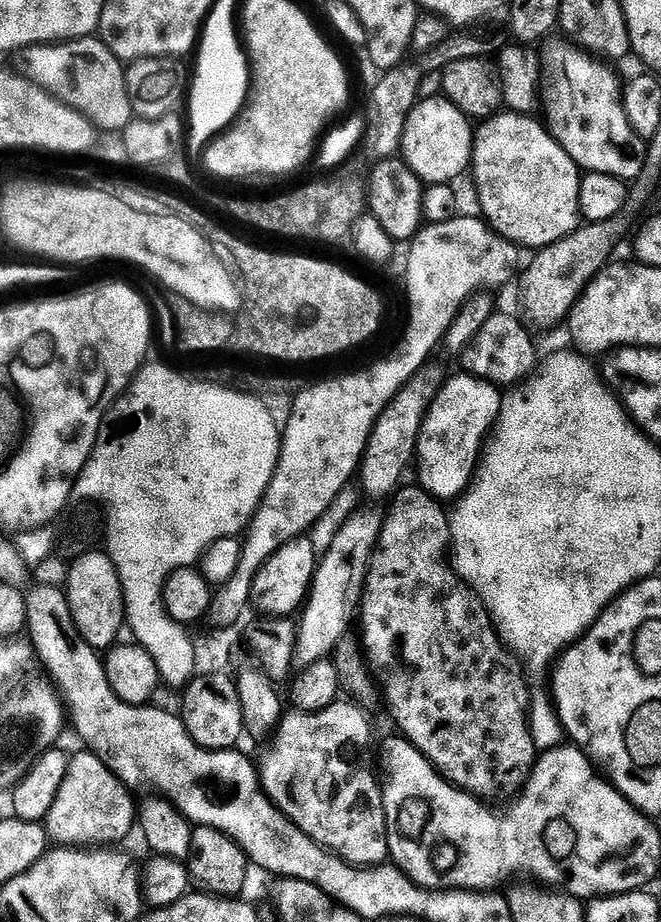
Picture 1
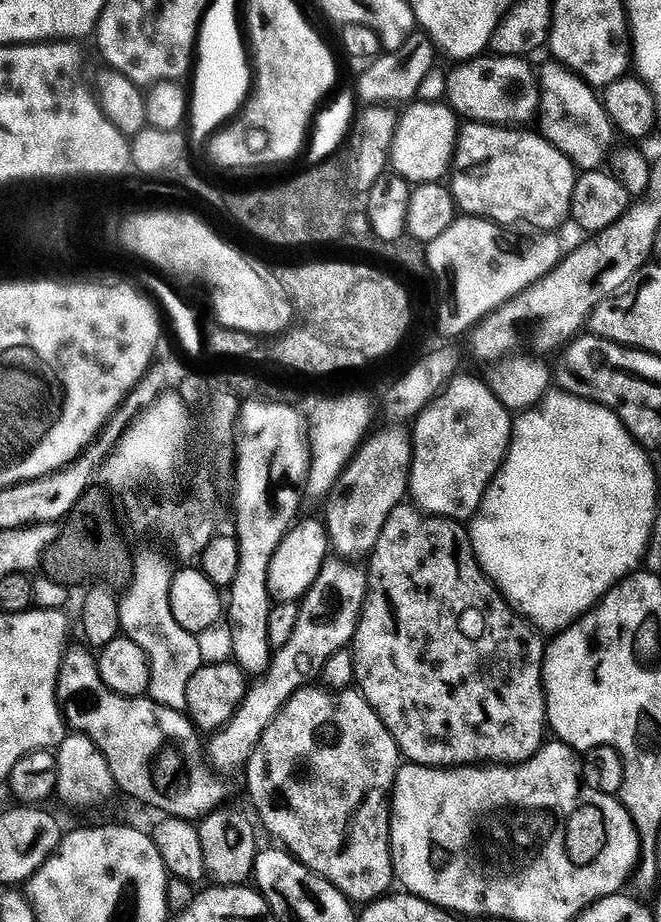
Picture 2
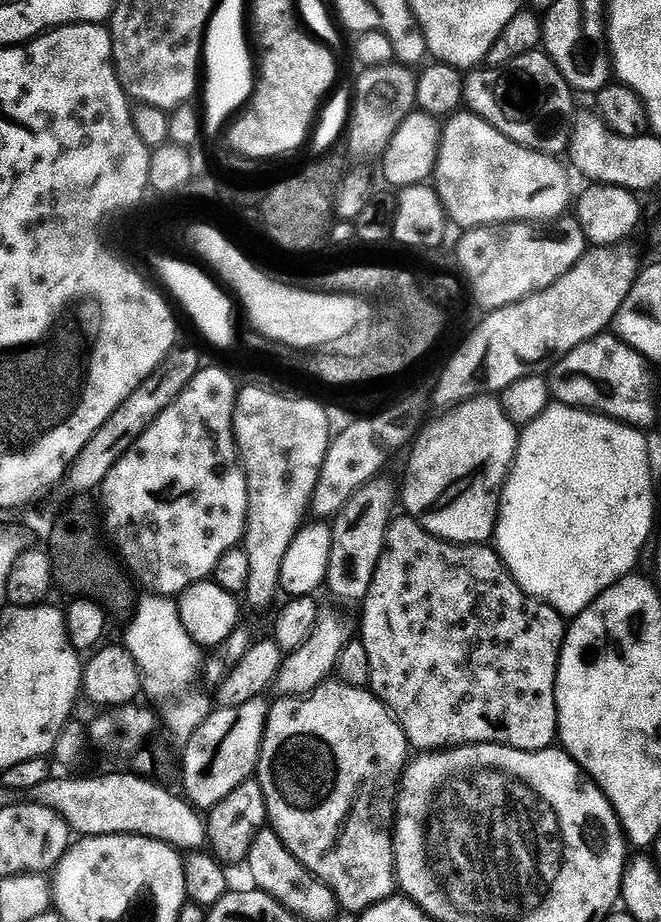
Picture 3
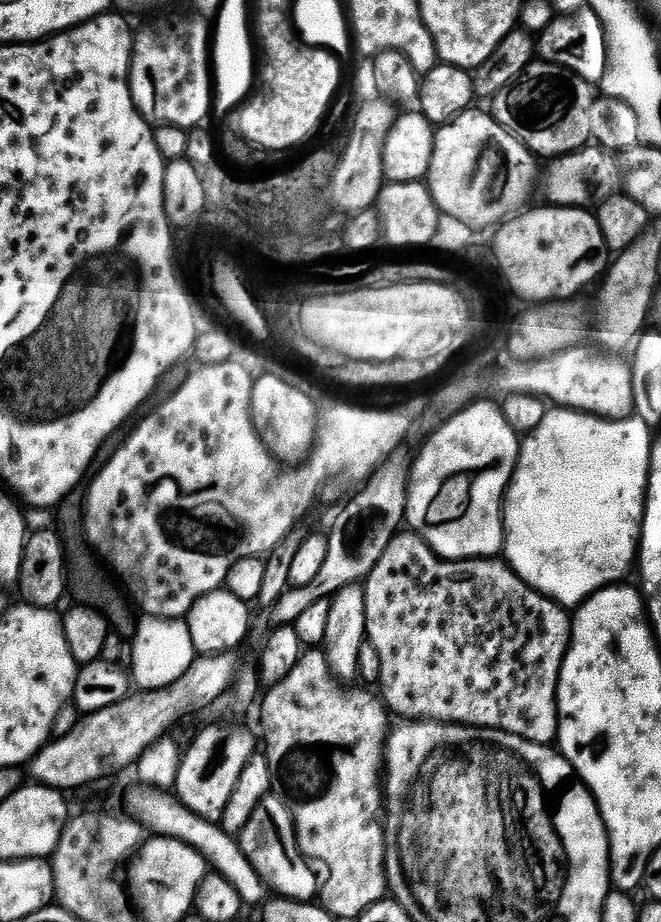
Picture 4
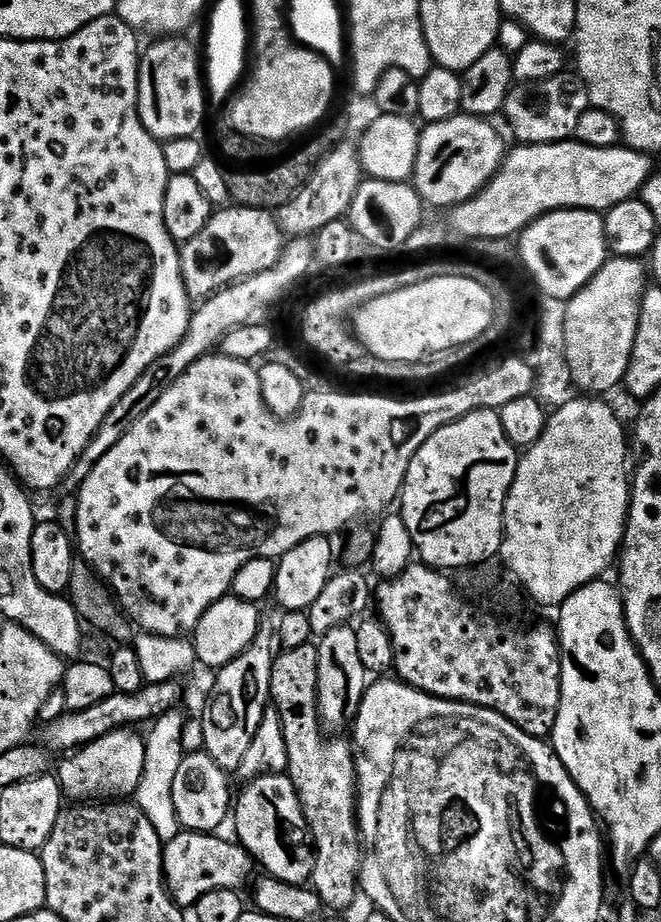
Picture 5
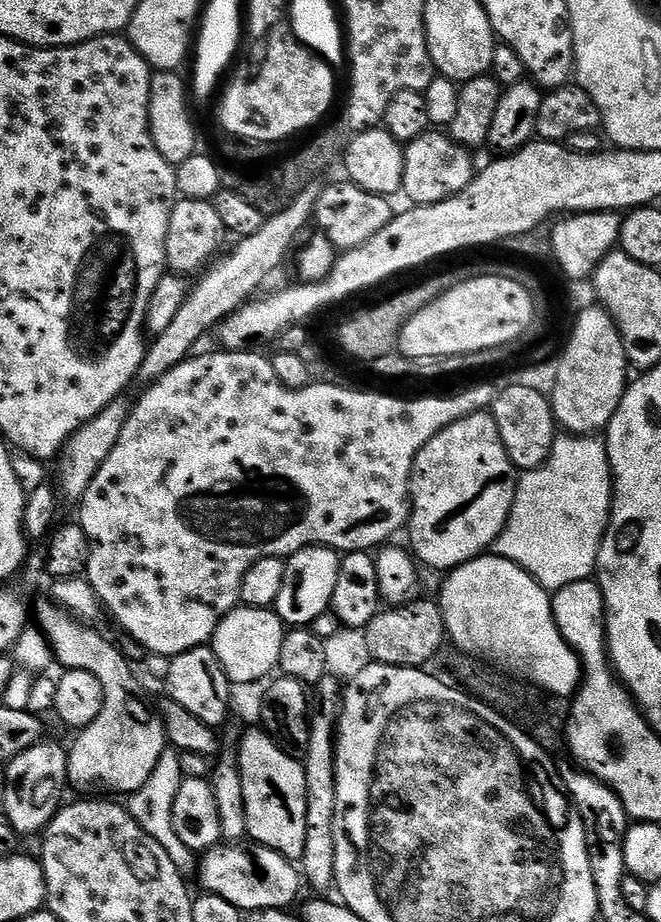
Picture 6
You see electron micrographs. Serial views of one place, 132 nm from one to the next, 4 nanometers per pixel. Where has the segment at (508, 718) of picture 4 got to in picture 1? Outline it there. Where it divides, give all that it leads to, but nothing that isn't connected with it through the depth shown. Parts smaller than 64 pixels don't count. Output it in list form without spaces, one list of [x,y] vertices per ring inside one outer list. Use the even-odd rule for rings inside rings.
[[[413,486],[401,487],[391,497],[384,513],[384,525],[382,534],[376,543],[376,549],[372,552],[372,560],[368,564],[368,575],[364,578],[364,591],[358,609],[358,622],[364,631],[362,639],[362,651],[366,657],[366,663],[379,687],[388,695],[388,704],[392,707],[392,716],[396,719],[399,735],[409,740],[413,746],[428,759],[437,772],[449,780],[455,788],[461,788],[481,801],[500,800],[503,796],[515,797],[524,791],[524,786],[532,777],[532,770],[538,759],[538,749],[533,742],[530,720],[526,715],[526,700],[524,704],[524,688],[512,668],[511,659],[504,653],[492,621],[488,619],[481,603],[475,599],[467,587],[456,574],[455,568],[450,563],[450,549],[452,547],[452,535],[448,526],[449,513],[445,505],[432,496],[425,488]]]

